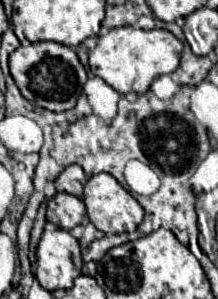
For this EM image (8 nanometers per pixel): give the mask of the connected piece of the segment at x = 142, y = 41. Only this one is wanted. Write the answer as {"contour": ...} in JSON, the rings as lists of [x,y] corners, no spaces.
{"contour":[[[122,27],[110,29],[98,39],[98,45],[90,51],[90,71],[104,79],[118,93],[146,93],[152,81],[160,75],[170,75],[180,65],[182,43],[166,29],[138,29]]]}

